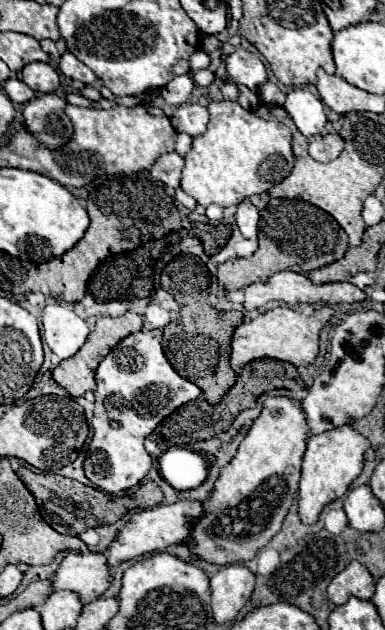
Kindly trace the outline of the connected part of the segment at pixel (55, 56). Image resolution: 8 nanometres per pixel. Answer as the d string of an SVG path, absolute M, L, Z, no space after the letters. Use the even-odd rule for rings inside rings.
M41 39L41 47L43 47L43 51L47 51L49 55L51 55L51 65L57 65L57 61L59 61L59 57L65 53L65 41L63 39L59 39L59 41L49 41L49 39Z

